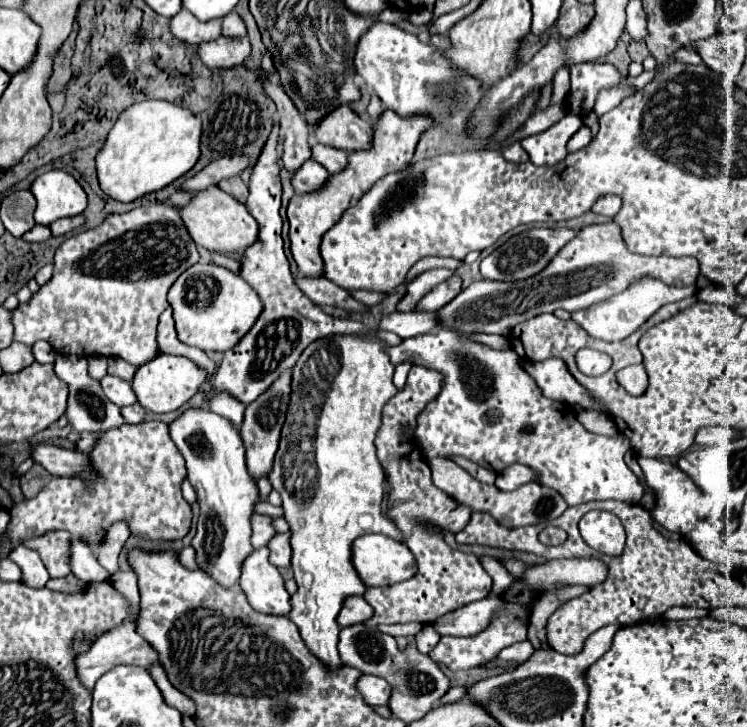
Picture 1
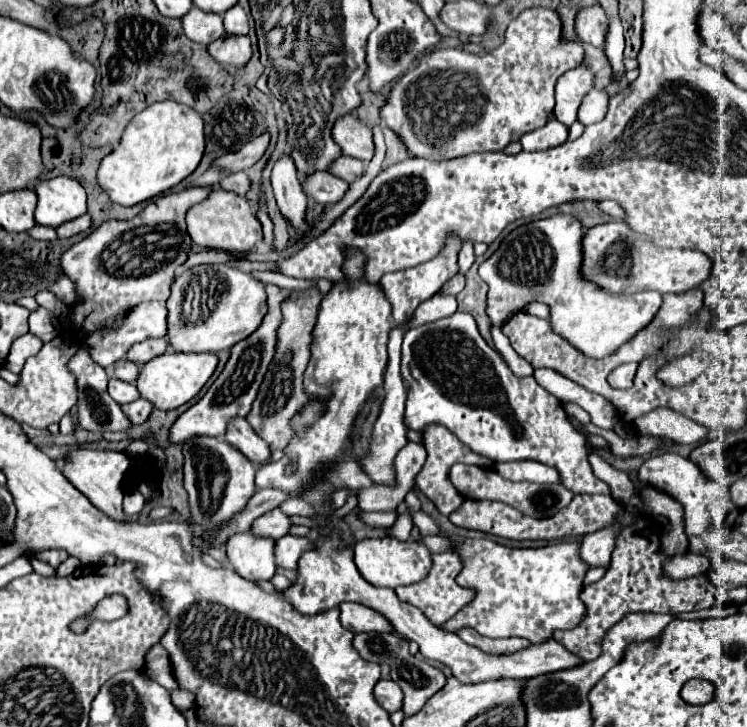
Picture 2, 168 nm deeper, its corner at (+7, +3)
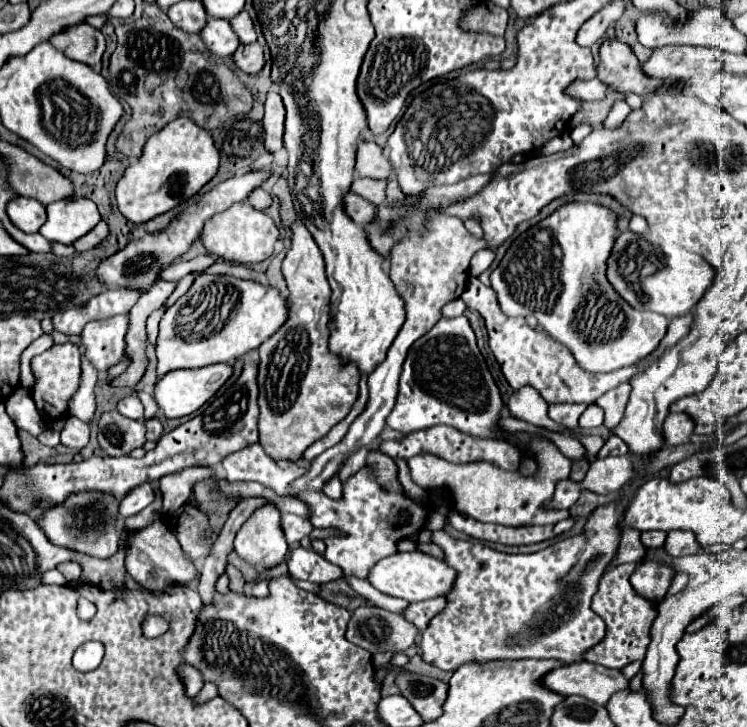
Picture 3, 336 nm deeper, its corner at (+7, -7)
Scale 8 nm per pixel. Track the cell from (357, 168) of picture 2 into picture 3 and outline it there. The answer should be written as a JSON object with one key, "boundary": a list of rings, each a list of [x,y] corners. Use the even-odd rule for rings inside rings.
{"boundary":[[[356,177],[352,181],[350,191],[364,197],[366,201],[370,201],[372,205],[382,205],[386,203],[386,181],[378,181],[378,179],[368,179],[368,177]]]}

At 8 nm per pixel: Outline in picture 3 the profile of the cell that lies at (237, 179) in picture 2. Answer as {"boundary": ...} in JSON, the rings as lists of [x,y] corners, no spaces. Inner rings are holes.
{"boundary":[[[254,189],[250,195],[248,195],[248,201],[254,209],[266,209],[270,203],[272,203],[272,195],[268,195],[264,189]]]}

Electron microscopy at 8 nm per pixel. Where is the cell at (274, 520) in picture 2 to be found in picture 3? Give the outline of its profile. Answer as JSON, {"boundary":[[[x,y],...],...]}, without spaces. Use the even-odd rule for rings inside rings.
{"boundary":[[[282,513],[282,531],[284,531],[284,537],[286,537],[288,545],[296,545],[296,543],[300,543],[300,539],[304,535],[310,535],[312,523],[306,517],[298,517],[298,515],[292,515],[292,513]]]}

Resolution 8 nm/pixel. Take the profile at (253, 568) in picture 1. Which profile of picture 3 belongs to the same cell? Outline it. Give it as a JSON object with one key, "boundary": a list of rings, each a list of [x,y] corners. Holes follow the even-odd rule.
{"boundary":[[[264,505],[236,533],[234,551],[258,571],[280,565],[288,553],[278,519],[278,509],[274,505]]]}

